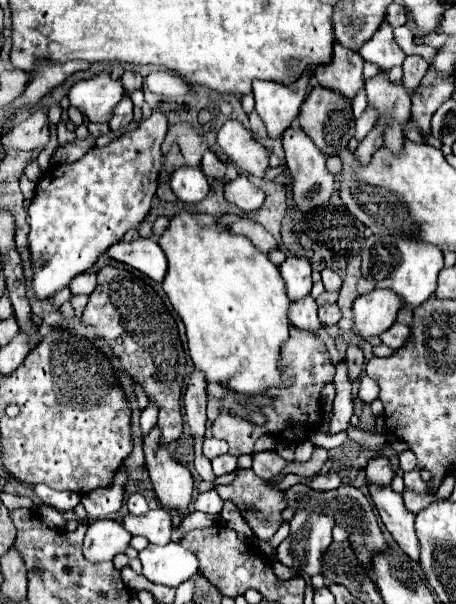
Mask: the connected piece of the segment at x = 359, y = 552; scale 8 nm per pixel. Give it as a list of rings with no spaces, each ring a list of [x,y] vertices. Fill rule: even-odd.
[[[296,484],[290,490],[286,490],[284,496],[286,496],[288,506],[294,508],[296,512],[302,510],[302,508],[304,510],[306,508],[308,510],[322,510],[322,512],[330,512],[336,518],[336,522],[342,522],[348,528],[348,532],[350,532],[348,542],[352,542],[352,550],[358,556],[358,560],[360,560],[362,566],[370,566],[370,556],[374,552],[384,552],[388,548],[386,540],[384,540],[384,536],[380,532],[380,526],[376,522],[376,516],[372,512],[370,500],[358,488],[344,484],[344,486],[340,486],[336,490],[330,490],[330,492],[316,492],[316,490],[310,490],[308,486]]]

